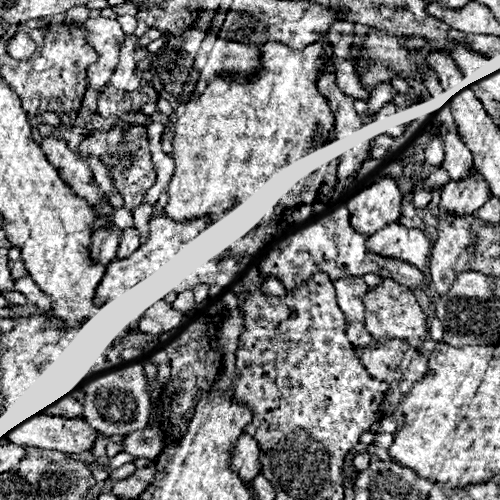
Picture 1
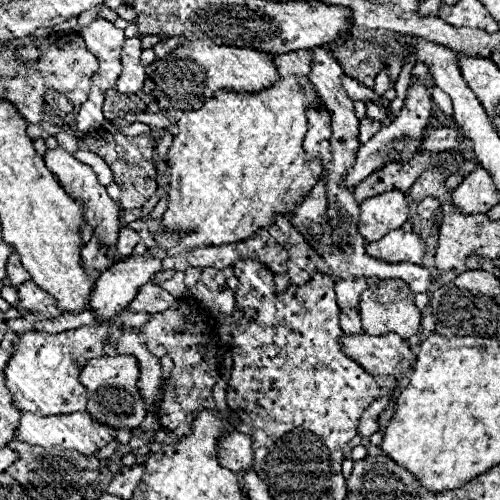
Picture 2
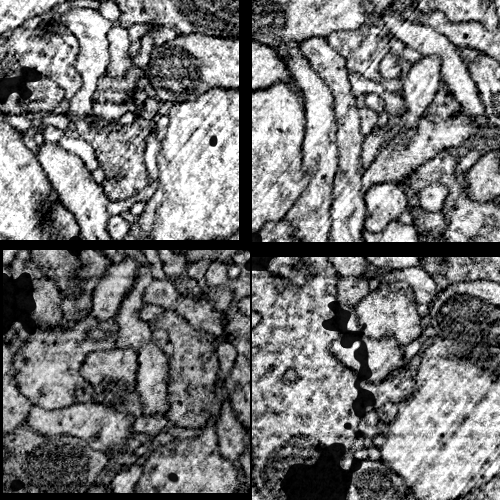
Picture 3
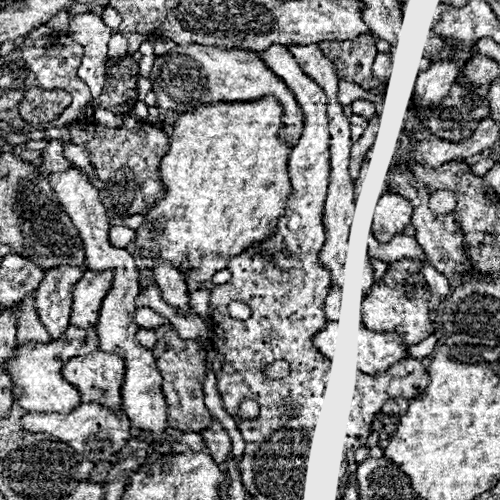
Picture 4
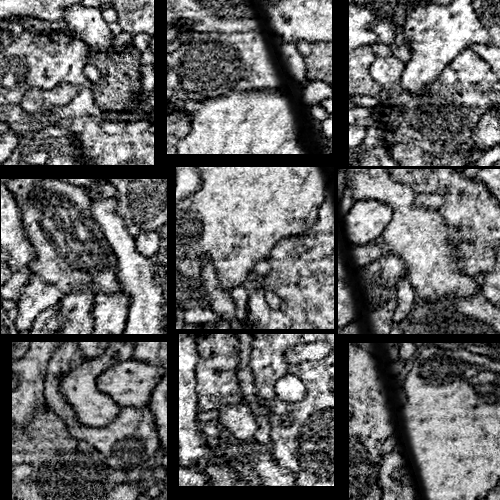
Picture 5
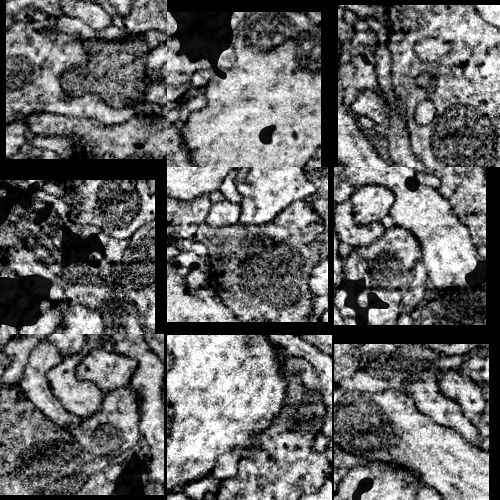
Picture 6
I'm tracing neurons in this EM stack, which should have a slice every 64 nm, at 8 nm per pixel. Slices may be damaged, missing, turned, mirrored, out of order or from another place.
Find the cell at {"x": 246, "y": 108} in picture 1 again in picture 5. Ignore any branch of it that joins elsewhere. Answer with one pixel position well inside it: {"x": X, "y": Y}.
{"x": 261, "y": 188}

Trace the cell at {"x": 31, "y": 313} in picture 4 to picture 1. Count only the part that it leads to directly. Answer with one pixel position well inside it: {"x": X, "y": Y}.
{"x": 26, "y": 287}

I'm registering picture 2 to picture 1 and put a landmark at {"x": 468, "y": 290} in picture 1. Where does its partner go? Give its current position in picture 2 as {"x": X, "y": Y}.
{"x": 464, "y": 285}

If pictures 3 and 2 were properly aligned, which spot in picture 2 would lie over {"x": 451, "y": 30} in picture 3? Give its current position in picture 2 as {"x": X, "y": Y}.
{"x": 449, "y": 39}

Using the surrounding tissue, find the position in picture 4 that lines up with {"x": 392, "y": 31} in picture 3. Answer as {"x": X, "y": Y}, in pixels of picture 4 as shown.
{"x": 380, "y": 37}

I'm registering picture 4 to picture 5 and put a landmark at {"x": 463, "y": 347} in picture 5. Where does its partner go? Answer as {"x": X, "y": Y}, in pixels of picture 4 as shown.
{"x": 487, "y": 332}

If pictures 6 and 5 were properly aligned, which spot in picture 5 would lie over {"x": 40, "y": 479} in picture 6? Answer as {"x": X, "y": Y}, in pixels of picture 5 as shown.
{"x": 62, "y": 491}

